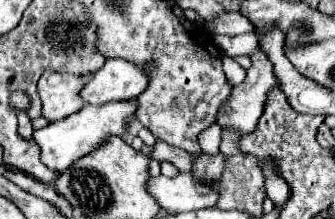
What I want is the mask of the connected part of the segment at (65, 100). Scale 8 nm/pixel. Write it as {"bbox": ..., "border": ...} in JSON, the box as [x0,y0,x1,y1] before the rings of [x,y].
{"bbox":[38,71,86,121],"border":[[[46,71],[38,81],[42,115],[48,121],[58,121],[82,109],[84,101],[80,97],[80,91],[84,85],[86,85],[84,77]]]}

